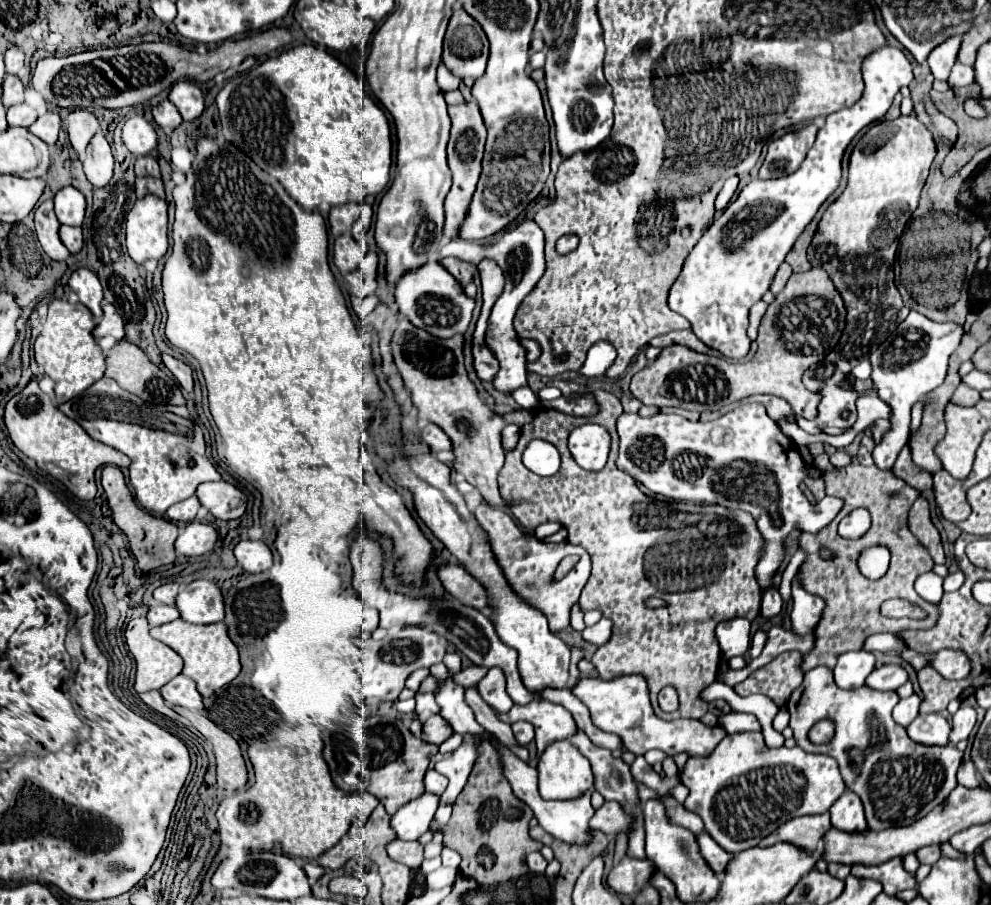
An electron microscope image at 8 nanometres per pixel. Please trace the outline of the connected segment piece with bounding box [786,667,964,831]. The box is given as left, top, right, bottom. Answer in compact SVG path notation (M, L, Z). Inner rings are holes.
M820 667L820 669L812 669L812 671L808 671L808 673L806 673L806 677L804 677L804 683L802 683L802 685L800 685L800 687L798 687L798 689L796 689L796 691L794 691L794 693L792 693L792 695L790 695L790 699L788 699L788 705L786 705L786 707L788 707L788 713L790 713L790 727L792 727L792 731L794 731L794 739L796 739L796 745L798 745L798 747L802 747L802 749L804 749L804 751L808 751L808 753L824 753L824 755L830 755L830 757L834 757L834 759L836 759L836 761L838 761L838 765L840 765L840 773L842 773L842 777L844 777L844 783L846 783L846 789L848 789L848 791L852 791L852 793L856 793L856 795L858 795L858 797L860 797L860 799L862 799L862 805L864 805L864 811L866 811L866 821L868 821L868 827L870 827L870 829L872 829L872 831L882 831L882 829L888 829L888 827L906 827L906 825L912 825L912 823L914 823L914 821L918 821L918 819L922 819L922 817L926 817L926 815L928 815L928 813L930 813L930 811L932 811L932 809L934 809L934 807L938 807L938 805L940 805L940 803L942 803L942 801L946 801L946 797L948 797L948 795L950 795L950 791L952 791L952 789L954 789L954 787L956 787L956 785L958 785L958 783L956 783L956 771L958 771L958 767L960 767L960 763L962 763L962 757L964 757L964 753L962 753L962 751L958 751L958 749L956 749L956 747L946 747L946 749L938 749L938 747L934 747L934 749L922 749L922 745L914 745L914 741L910 741L910 737L908 737L908 735L906 735L906 729L902 729L902 727L900 727L900 725L896 725L896 723L894 723L894 721L892 721L892 709L894 709L894 705L896 705L896 703L898 703L898 701L900 701L900 697L898 697L898 693L896 693L896 691L876 691L876 689L870 689L870 687L866 687L866 685L864 685L864 687L858 687L858 689L850 689L850 691L846 691L846 689L840 689L840 687L838 687L838 685L836 685L836 683L834 683L834 677L832 677L832 669L828 669L828 667ZM828 717L830 717L830 719L834 719L834 721L836 721L836 739L834 739L834 741L830 741L830 740L831 740L831 738L832 738L832 737L833 737L833 734L834 734L834 724L833 724L833 722L831 722L831 721L830 721L830 720L822 720L822 721L820 721L820 719L828 719Z

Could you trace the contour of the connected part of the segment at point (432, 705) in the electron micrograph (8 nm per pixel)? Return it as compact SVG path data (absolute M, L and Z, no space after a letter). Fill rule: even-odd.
M432 693L416 695L416 715L420 717L420 721L426 721L428 715L434 715L434 713L440 713L440 707L434 701L434 695Z

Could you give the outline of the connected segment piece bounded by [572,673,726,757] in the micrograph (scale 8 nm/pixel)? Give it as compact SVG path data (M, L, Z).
M632 673L608 681L600 677L582 677L572 687L572 693L590 709L594 725L602 731L620 735L624 747L634 755L644 755L650 749L662 749L670 757L684 751L690 755L706 755L712 753L714 747L726 737L726 729L720 725L710 727L696 719L674 719L674 721L658 719L650 705L646 677L642 675Z

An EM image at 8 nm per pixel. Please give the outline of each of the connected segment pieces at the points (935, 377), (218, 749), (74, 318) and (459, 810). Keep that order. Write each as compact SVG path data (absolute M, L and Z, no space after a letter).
M910 311L908 317L898 325L898 329L870 355L872 363L872 381L878 391L878 397L892 407L892 429L884 435L882 443L876 445L872 457L880 469L892 471L898 453L908 443L910 437L910 409L926 393L934 391L944 383L948 373L948 359L958 349L964 327L958 323L936 323L928 317Z
M176 707L180 715L186 715L190 723L214 745L214 755L216 755L216 769L218 769L218 787L226 791L236 791L242 789L248 781L248 771L246 763L240 751L238 741L228 735L222 727L212 723L208 717L196 711L186 711L182 707Z
M54 299L44 319L44 329L34 341L34 359L44 373L56 383L56 401L66 403L72 397L86 391L104 375L104 353L92 337L94 317L82 303L68 303Z
M484 741L478 763L454 803L450 821L442 829L444 845L462 855L460 869L466 877L476 879L481 886L490 886L527 875L526 855L530 851L540 851L544 845L528 835L528 823L532 819L530 811L510 811L522 807L524 805L514 797L510 783L502 777L496 749Z

